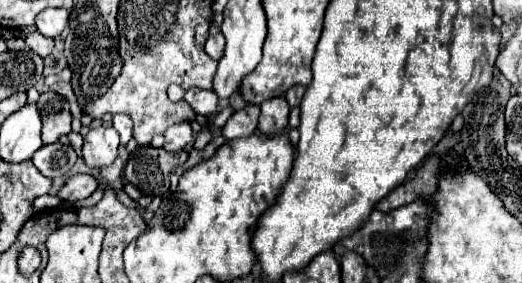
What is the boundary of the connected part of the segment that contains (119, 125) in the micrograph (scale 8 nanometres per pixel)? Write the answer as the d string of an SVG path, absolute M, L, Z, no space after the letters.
M120 113L120 115L114 115L112 121L114 121L114 129L120 133L122 145L126 145L132 139L132 119L128 115Z

